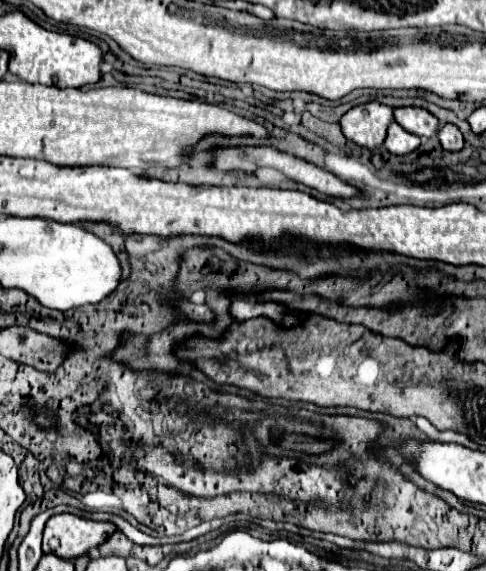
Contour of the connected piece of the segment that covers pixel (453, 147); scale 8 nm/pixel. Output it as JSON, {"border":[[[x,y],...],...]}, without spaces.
{"border":[[[444,123],[440,127],[438,139],[440,139],[440,143],[442,143],[442,147],[446,151],[458,151],[458,149],[464,147],[464,137],[462,137],[460,129],[456,125],[452,125],[452,123]]]}

